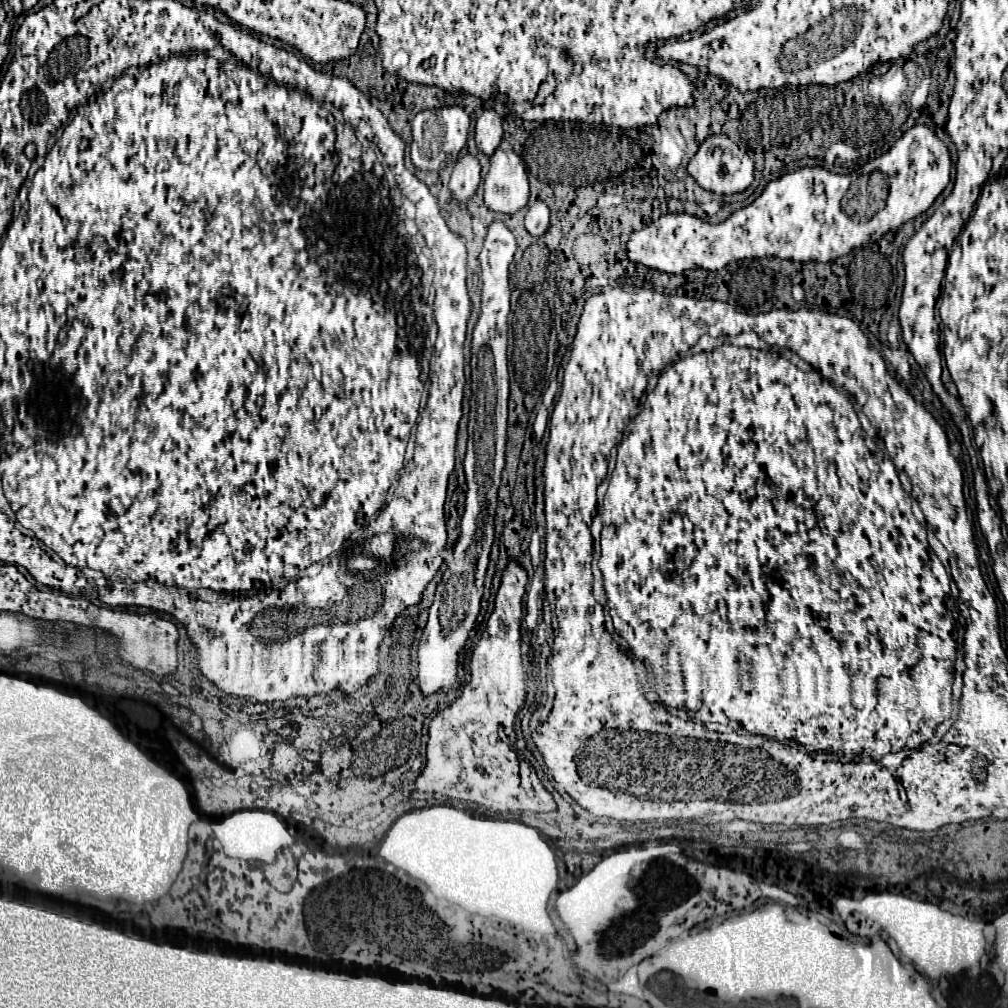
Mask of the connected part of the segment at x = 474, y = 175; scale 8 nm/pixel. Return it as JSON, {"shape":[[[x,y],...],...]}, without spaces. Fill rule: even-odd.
{"shape":[[[465,155],[457,161],[453,173],[451,173],[451,181],[449,181],[449,189],[451,189],[451,197],[457,203],[467,203],[481,181],[481,165],[473,155]]]}

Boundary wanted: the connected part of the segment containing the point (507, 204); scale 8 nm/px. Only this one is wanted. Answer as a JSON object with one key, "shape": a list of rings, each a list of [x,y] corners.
{"shape":[[[503,147],[495,151],[483,189],[485,207],[495,213],[513,215],[527,205],[529,179],[521,157],[513,149]]]}

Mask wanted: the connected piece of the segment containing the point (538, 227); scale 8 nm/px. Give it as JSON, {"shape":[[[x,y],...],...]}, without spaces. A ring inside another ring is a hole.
{"shape":[[[537,201],[529,207],[525,215],[525,229],[533,237],[541,237],[549,229],[549,207],[543,201]]]}

